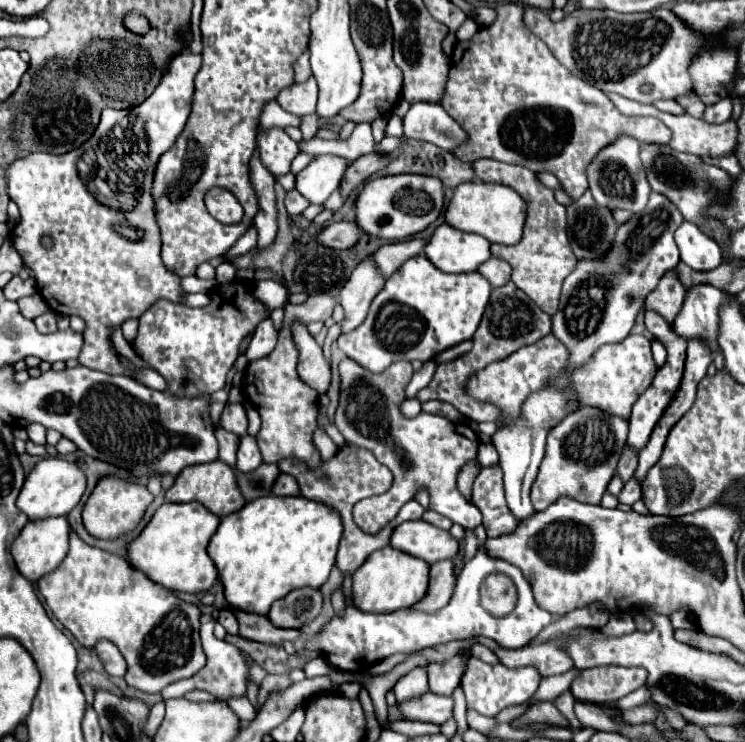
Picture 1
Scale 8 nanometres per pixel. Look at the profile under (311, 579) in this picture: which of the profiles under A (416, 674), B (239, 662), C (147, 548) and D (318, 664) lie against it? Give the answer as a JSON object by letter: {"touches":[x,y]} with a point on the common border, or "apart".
{"A":"apart","B":"apart","C":{"touches":[209,555]},"D":"apart"}

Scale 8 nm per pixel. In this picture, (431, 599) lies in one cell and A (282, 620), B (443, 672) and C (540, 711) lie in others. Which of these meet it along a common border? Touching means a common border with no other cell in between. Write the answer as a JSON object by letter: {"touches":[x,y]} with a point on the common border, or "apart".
{"A":"apart","B":"apart","C":"apart"}

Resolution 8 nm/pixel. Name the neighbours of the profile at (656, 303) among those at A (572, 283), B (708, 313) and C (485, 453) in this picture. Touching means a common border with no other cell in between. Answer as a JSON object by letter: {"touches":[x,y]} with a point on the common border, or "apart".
{"A":{"touches":[655,286]},"B":{"touches":[681,306]},"C":"apart"}

